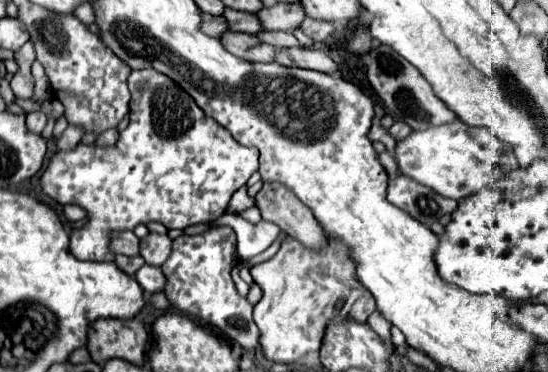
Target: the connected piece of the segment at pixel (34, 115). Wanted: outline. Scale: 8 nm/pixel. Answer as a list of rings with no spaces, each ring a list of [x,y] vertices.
[[[31,112],[31,114],[27,114],[27,128],[31,132],[41,134],[43,128],[45,128],[45,124],[47,124],[47,116],[43,112]]]

